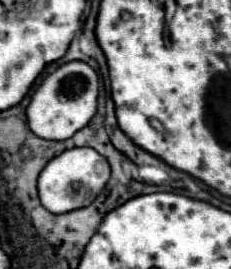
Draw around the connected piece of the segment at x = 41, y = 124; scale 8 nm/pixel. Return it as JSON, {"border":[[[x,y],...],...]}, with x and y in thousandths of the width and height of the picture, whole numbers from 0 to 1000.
{"border":[[[307,227],[264,242],[247,264],[203,279],[143,346],[134,383],[117,398],[126,480],[160,509],[221,524],[273,524],[316,509],[325,487],[359,480],[420,420],[420,338],[429,338],[429,286],[377,234]]]}

